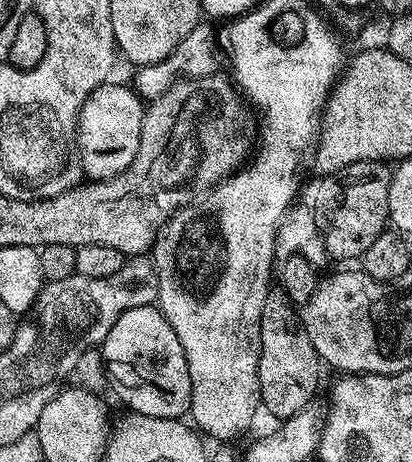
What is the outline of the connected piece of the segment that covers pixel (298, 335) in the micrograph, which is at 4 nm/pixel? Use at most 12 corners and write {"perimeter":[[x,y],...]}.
{"perimeter":[[270,288],[261,312],[261,405],[310,408],[323,362],[298,306]]}

